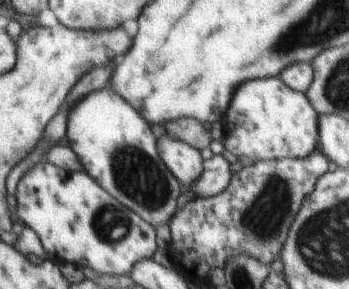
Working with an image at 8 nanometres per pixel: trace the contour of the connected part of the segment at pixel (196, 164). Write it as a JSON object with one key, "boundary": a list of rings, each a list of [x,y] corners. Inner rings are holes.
{"boundary":[[[165,134],[158,139],[159,154],[183,187],[199,183],[203,175],[203,155],[197,147]]]}

